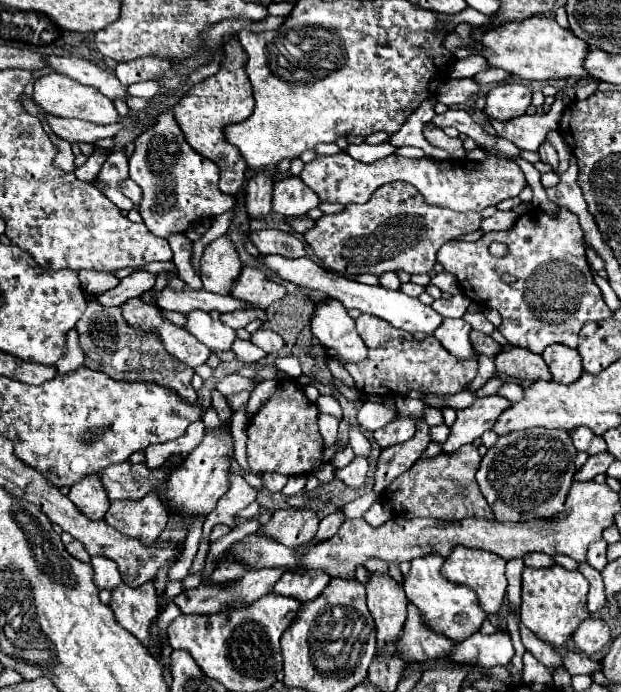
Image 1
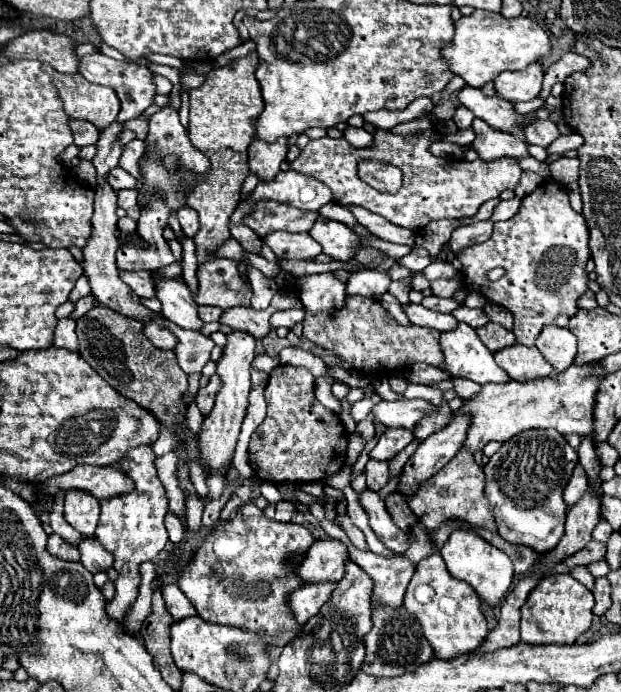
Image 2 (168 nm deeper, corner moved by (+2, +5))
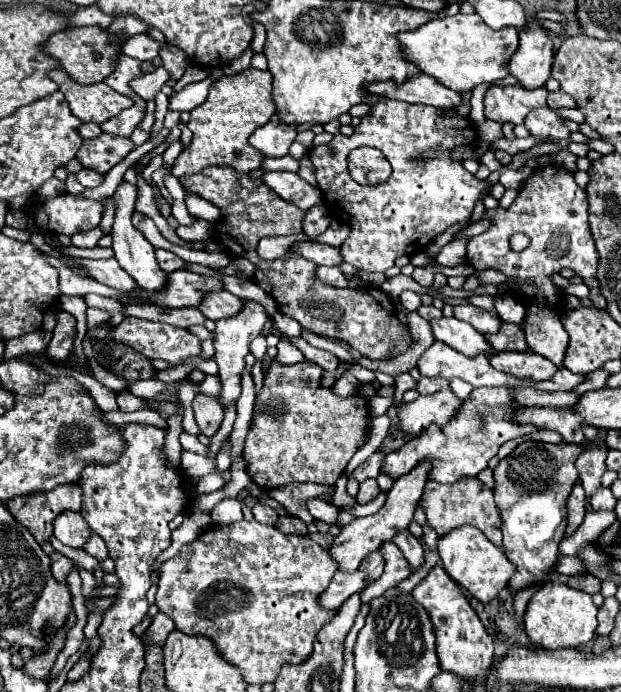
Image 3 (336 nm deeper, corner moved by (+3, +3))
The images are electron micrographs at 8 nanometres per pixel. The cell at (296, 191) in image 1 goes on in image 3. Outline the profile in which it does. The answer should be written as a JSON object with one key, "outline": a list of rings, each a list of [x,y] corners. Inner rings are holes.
{"outline":[[[266,172],[262,182],[270,186],[270,190],[274,190],[282,200],[292,202],[300,210],[310,210],[312,206],[320,206],[324,202],[322,190],[300,178],[298,172]]]}

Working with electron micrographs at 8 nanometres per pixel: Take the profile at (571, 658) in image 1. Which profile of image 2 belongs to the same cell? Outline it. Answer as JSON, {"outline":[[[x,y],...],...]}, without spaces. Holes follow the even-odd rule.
{"outline":[[[571,574],[545,576],[521,608],[521,640],[527,644],[571,644],[591,628],[593,594]]]}

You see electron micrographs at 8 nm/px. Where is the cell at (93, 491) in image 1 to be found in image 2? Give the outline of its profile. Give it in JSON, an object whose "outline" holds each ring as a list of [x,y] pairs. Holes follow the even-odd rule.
{"outline":[[[67,492],[63,516],[79,534],[93,538],[99,522],[99,500],[85,496],[85,492]]]}

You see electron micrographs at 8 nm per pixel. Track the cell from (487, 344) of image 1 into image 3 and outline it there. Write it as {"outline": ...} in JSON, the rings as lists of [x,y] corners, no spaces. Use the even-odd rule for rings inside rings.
{"outline":[[[502,322],[500,330],[496,334],[484,334],[484,338],[494,352],[504,352],[504,350],[526,352],[528,350],[526,340],[524,340],[524,332],[520,330],[518,324]]]}

